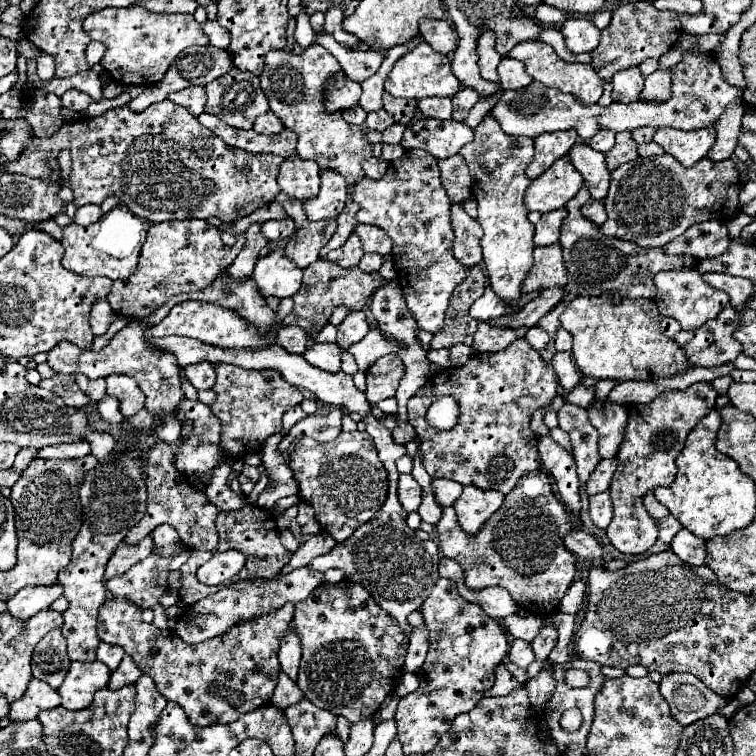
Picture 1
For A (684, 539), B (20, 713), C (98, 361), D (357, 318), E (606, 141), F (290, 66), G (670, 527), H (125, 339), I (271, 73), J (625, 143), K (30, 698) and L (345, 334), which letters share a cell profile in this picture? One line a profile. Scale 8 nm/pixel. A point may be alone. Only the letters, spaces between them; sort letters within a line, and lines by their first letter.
A
B K
C H
D L
E
F I
G
J

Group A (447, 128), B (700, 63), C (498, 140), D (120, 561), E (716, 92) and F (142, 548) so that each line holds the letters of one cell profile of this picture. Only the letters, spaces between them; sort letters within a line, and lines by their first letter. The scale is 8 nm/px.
A
B E
C
D F

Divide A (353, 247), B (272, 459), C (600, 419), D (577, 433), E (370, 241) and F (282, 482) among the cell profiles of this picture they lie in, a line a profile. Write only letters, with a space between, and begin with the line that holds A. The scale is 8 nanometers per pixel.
A
B F
C
D
E

